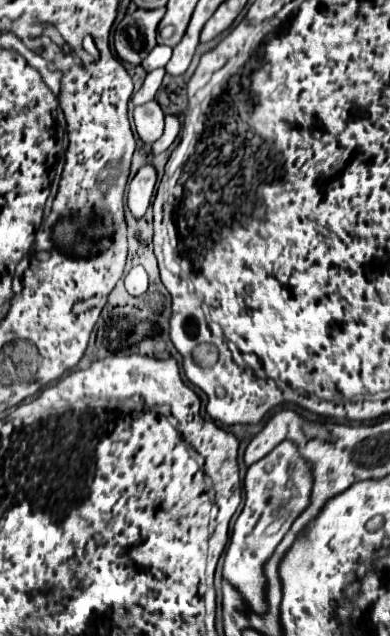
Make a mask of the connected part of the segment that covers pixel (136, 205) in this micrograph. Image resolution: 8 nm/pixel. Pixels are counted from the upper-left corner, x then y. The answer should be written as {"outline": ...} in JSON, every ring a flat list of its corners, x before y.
{"outline":[[145,164,139,168,135,178,129,184,129,194,127,194,127,204,133,216,141,218,151,202,151,194,157,182,157,170,153,164]]}

